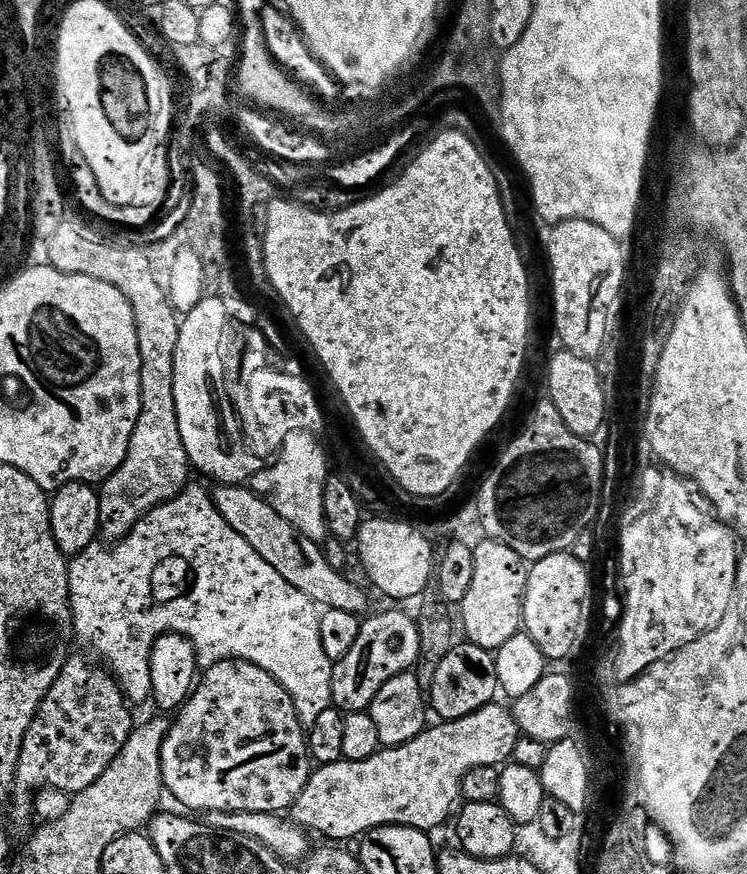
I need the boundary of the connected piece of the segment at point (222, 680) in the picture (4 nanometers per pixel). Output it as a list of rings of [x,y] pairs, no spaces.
[[[223,660],[207,669],[203,673],[202,679],[195,685],[191,691],[190,697],[185,701],[182,708],[175,713],[171,721],[168,733],[164,739],[164,745],[160,751],[160,765],[162,766],[162,778],[164,779],[164,788],[180,804],[185,804],[188,808],[193,808],[193,813],[207,814],[210,812],[274,812],[284,814],[291,809],[299,795],[302,794],[303,788],[308,782],[309,776],[314,771],[314,760],[310,755],[308,741],[306,739],[306,729],[300,723],[298,714],[294,710],[294,702],[290,694],[286,694],[284,687],[275,680],[261,666],[254,665],[250,661],[240,660]]]

